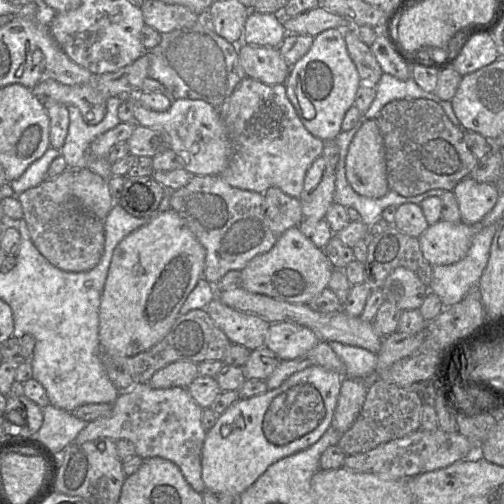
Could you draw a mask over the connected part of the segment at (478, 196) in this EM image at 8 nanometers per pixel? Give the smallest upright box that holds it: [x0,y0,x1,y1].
[452,176,500,225]

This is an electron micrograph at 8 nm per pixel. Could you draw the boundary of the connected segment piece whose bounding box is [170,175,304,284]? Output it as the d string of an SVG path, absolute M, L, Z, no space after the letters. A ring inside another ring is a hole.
M220 175L193 176L185 186L171 193L170 209L179 214L204 247L206 255L203 277L211 284L217 284L231 270L241 271L254 257L269 251L284 231L299 226L304 219L300 200L281 189L271 187L263 192L243 190L229 185Z

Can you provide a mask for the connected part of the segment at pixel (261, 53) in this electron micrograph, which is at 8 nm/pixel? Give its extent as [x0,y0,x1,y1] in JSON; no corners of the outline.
[238,44,291,85]

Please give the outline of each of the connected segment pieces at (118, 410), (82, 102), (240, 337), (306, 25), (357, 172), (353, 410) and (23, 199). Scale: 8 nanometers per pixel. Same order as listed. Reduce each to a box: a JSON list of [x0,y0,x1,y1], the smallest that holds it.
[[75,383,207,493],[31,51,150,125],[205,296,270,351],[283,5,348,37],[345,119,389,198],[331,378,368,434],[18,169,105,272]]

